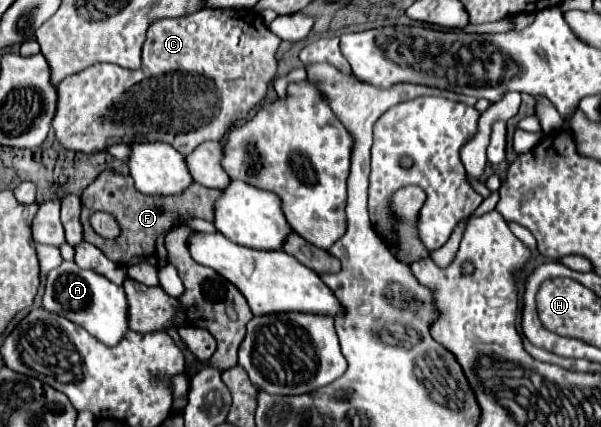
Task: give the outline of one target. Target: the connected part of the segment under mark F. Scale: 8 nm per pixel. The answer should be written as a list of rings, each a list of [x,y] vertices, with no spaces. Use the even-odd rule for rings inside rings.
[[[105,170],[89,188],[85,188],[81,196],[81,204],[83,204],[81,222],[83,222],[83,232],[85,232],[83,238],[85,242],[101,248],[117,264],[133,266],[145,260],[147,262],[153,260],[157,268],[163,268],[167,264],[167,250],[163,244],[167,232],[173,226],[177,226],[181,220],[189,220],[189,218],[203,218],[203,220],[213,222],[213,204],[217,202],[217,196],[221,196],[219,190],[205,188],[201,184],[191,184],[181,196],[145,196],[137,192],[131,176],[121,176],[111,170]],[[97,210],[103,210],[115,216],[121,228],[121,234],[115,240],[105,240],[93,232],[89,220],[91,220],[91,214]]]

